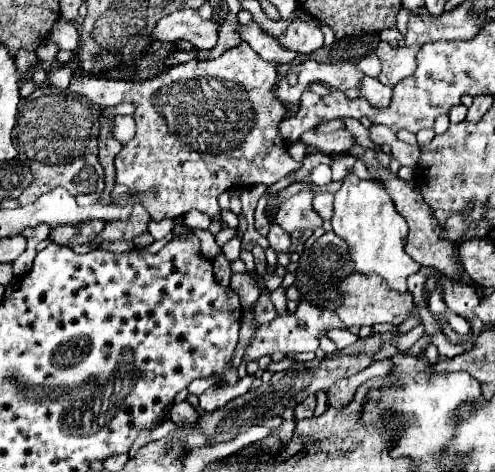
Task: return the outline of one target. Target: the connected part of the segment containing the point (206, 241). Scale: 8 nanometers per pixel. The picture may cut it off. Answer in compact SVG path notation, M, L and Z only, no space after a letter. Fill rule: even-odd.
M193 228L191 232L195 233L200 240L200 249L203 256L214 261L222 252L222 248L217 245L214 236L208 230L203 229Z

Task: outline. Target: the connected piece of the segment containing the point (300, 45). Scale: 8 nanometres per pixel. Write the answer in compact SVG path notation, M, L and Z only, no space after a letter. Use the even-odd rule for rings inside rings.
M293 20L287 30L275 38L283 48L293 50L297 54L311 54L323 46L323 32L317 22L301 22Z

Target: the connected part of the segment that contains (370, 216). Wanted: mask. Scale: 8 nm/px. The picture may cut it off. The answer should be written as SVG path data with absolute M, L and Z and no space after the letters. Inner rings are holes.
M347 174L339 192L335 192L335 214L331 218L333 232L343 238L349 246L349 256L357 272L373 272L385 278L389 288L407 292L407 276L415 274L421 264L411 260L405 252L407 222L395 210L389 194L375 180L359 180L353 174Z

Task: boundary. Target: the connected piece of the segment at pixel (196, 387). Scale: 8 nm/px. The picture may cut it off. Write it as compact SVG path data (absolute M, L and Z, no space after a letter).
M213 375L205 379L196 379L193 382L191 382L187 389L191 394L199 396L201 395L201 393L207 390L207 388L217 384L219 381L220 377L218 375Z

